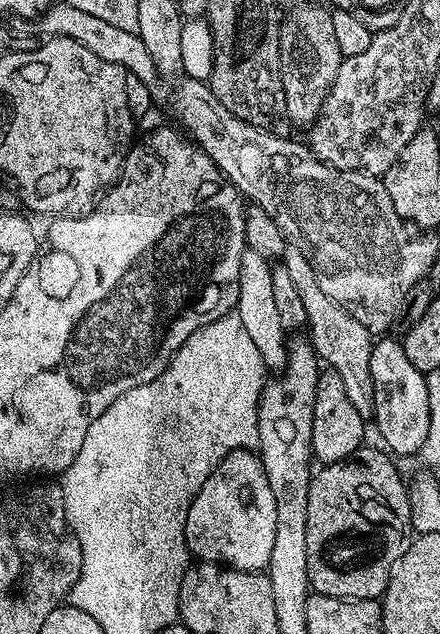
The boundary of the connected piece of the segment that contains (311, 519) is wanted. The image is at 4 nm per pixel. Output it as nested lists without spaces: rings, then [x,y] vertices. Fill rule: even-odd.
[[[363,445],[343,461],[322,466],[321,472],[312,476],[307,493],[307,577],[316,594],[336,599],[380,600],[395,561],[407,553],[415,538],[406,480],[401,480],[394,460],[380,446],[369,446]]]

